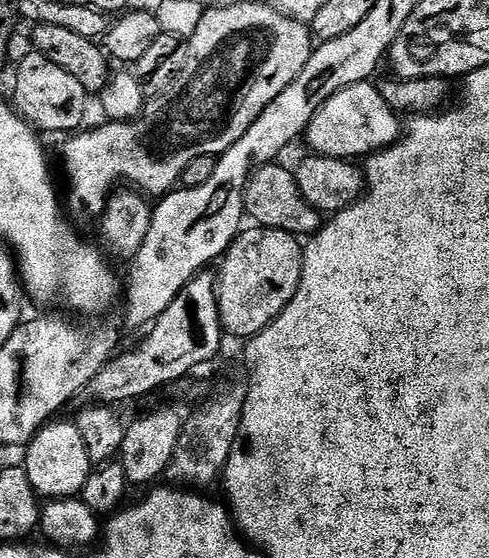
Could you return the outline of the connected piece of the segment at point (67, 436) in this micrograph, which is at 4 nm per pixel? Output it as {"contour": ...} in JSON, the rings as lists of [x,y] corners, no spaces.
{"contour":[[[52,421],[36,431],[31,442],[26,444],[27,456],[21,459],[21,466],[29,477],[29,485],[33,485],[36,495],[47,501],[82,496],[85,481],[93,470],[89,453],[85,453],[85,441],[81,441],[81,433],[77,433],[74,422],[59,422]]]}

